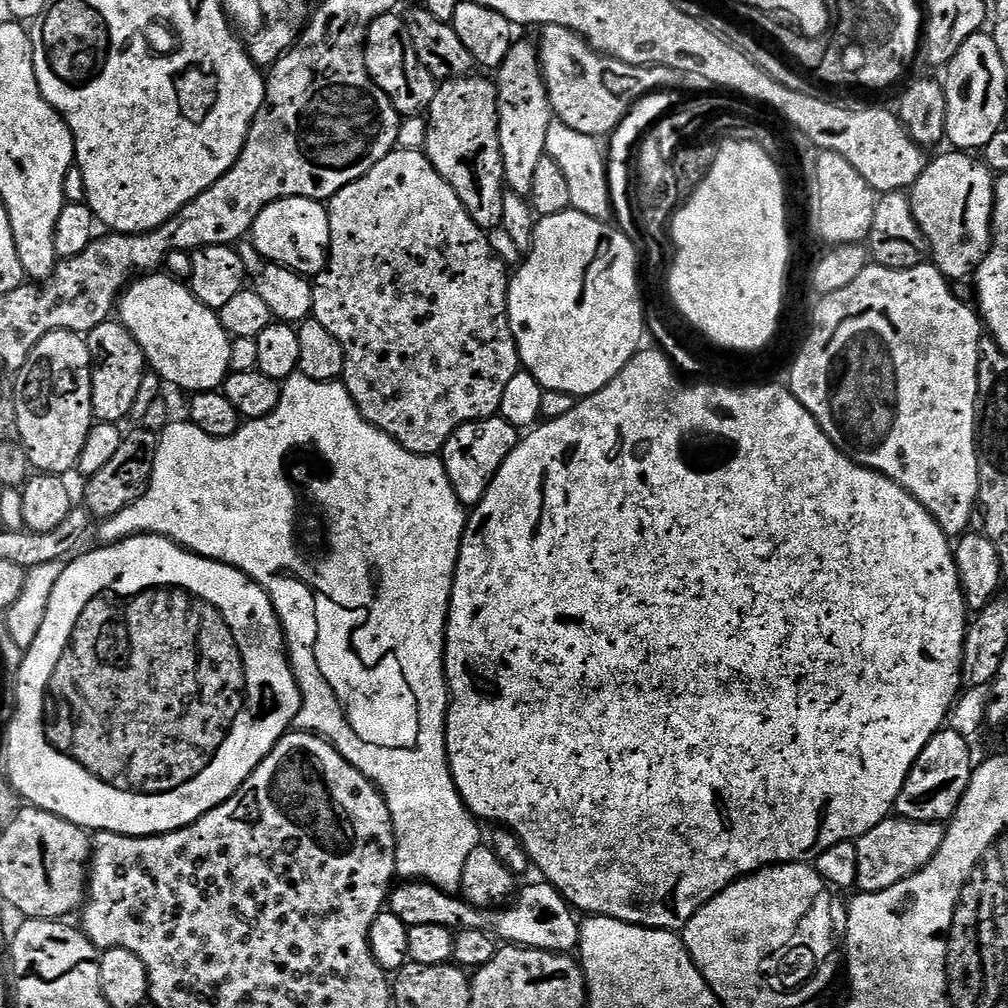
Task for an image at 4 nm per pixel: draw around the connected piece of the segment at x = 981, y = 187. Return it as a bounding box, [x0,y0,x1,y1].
[910,150,996,282]

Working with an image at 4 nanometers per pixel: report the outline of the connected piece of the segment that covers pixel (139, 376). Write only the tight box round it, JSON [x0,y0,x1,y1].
[86,319,146,424]

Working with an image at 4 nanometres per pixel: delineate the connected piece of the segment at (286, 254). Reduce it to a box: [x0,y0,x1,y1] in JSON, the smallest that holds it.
[250,198,330,278]

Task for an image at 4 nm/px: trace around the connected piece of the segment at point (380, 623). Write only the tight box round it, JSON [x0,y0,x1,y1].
[99,374,481,893]

